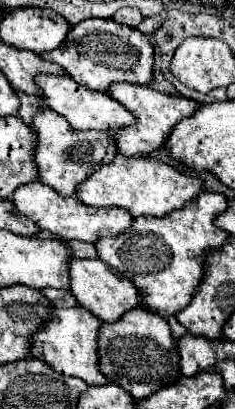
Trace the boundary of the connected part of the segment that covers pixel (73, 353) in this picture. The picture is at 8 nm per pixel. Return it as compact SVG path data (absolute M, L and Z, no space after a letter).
M79 306L67 310L55 310L51 322L35 334L31 342L31 352L35 358L43 358L59 374L77 376L85 380L89 386L103 386L107 384L107 376L99 370L99 354L97 354L99 348L97 334L101 324L103 324L101 318L95 318L95 314Z

